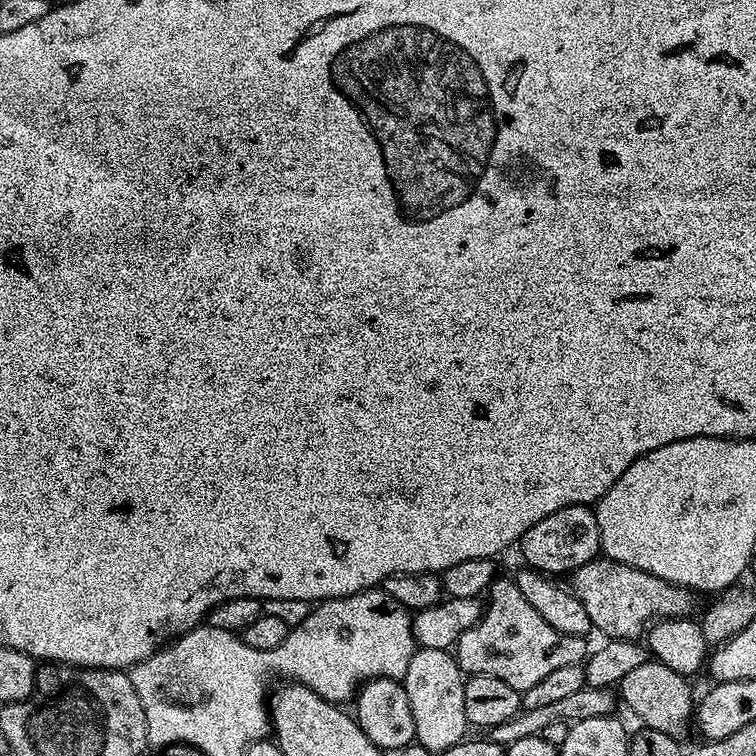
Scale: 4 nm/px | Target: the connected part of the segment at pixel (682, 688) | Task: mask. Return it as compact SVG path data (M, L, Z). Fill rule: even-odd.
M655 658L645 659L642 666L638 666L631 674L626 674L618 685L618 696L621 701L628 703L632 712L640 715L640 724L645 728L662 730L662 734L670 734L677 738L684 738L694 724L694 696L692 688L685 677L679 676L670 666L661 664Z

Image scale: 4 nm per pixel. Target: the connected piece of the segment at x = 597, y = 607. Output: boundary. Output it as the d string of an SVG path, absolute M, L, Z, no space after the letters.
M597 558L586 562L586 566L577 568L570 576L570 587L576 597L586 606L586 614L590 614L590 622L598 633L605 632L605 637L614 640L636 640L645 635L646 629L658 620L678 620L688 618L692 613L693 593L687 588L681 588L678 584L668 584L662 578L658 578L649 572L643 572L637 568L631 568L617 560Z

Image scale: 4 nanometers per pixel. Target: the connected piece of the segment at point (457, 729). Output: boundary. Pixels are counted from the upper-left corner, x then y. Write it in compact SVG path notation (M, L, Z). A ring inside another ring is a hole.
M417 647L410 658L410 666L402 677L402 683L406 698L410 698L410 714L414 714L415 743L433 754L450 750L469 735L470 725L463 698L465 679L465 673L451 651Z

